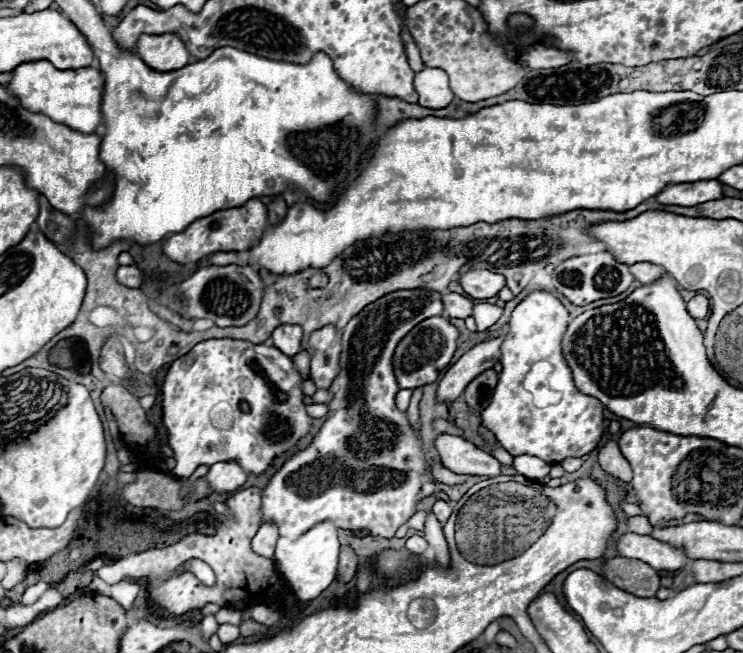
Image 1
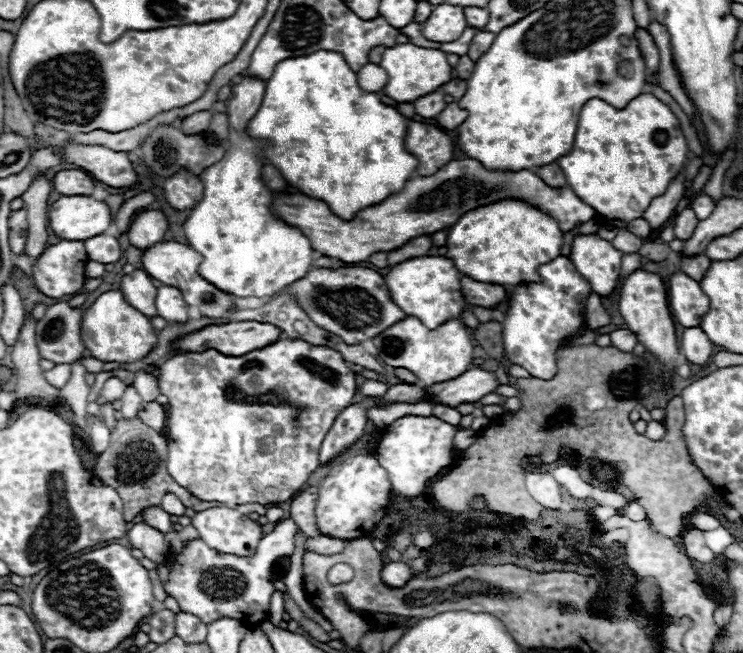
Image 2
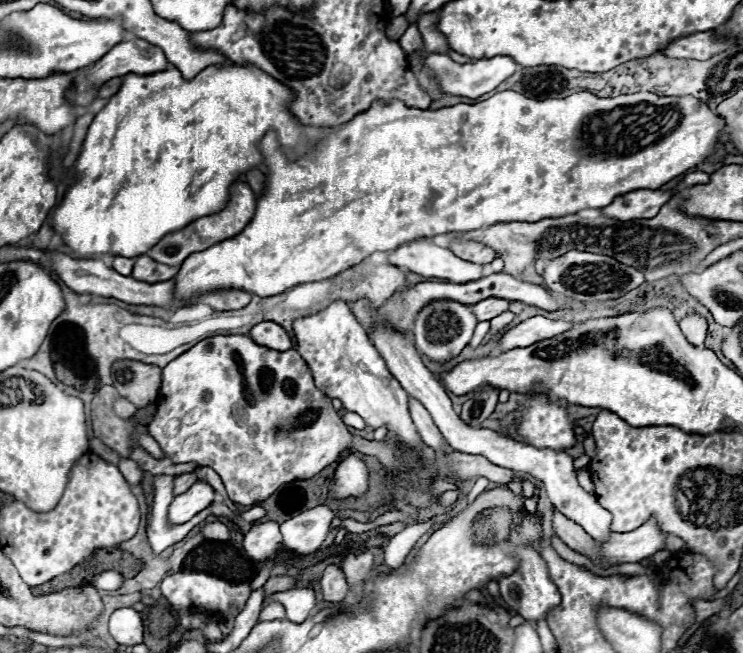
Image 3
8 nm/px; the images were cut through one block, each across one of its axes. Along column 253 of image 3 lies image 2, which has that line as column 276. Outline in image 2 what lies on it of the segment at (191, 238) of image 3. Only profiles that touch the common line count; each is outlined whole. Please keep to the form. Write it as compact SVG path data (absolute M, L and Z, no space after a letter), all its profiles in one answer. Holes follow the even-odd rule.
M452 160L442 166L432 176L416 176L406 182L406 186L388 196L384 202L374 204L370 208L360 210L352 220L342 220L330 212L330 208L322 200L308 198L304 194L288 194L274 192L272 194L272 214L276 214L286 224L298 228L308 240L310 246L328 258L338 258L346 264L366 262L374 252L390 252L398 246L406 244L410 238L422 234L434 234L442 228L458 222L462 214L472 208L486 206L498 202L502 198L524 198L542 210L548 210L560 224L560 228L572 230L576 222L586 222L596 216L596 210L584 204L568 186L562 190L554 190L546 186L536 174L522 172L488 172L476 160Z

